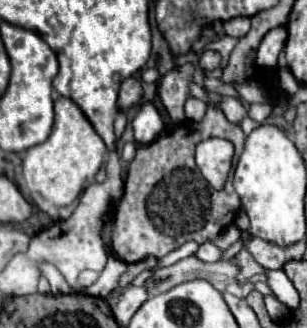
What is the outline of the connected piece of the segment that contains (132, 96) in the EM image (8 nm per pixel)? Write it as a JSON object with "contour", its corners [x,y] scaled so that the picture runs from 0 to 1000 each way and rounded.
{"contour":[[[436,235],[404,244],[388,274],[388,329],[394,335],[420,335],[440,311],[463,302],[466,274],[459,247]]]}

